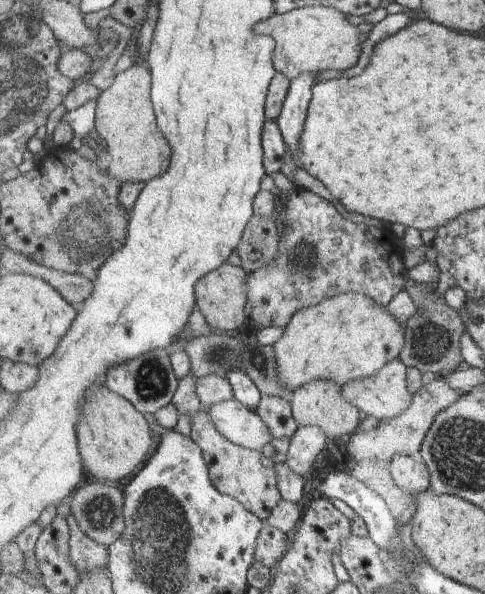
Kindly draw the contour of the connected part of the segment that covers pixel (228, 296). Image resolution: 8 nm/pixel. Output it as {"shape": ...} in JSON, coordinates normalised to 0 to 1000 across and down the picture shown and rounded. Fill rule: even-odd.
{"shape":[[[464,441],[406,476],[404,513],[437,557],[491,561],[515,545],[509,468],[511,460],[499,448]]]}

